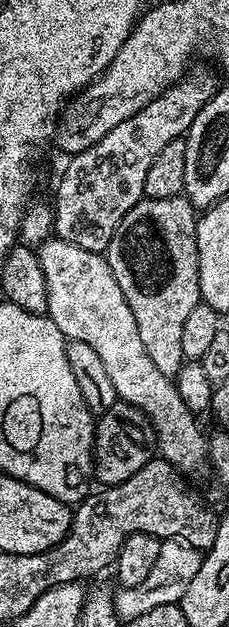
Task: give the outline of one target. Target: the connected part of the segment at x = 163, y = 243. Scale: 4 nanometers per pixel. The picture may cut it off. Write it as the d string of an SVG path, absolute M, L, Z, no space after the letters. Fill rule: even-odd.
M145 197L132 206L126 217L122 217L106 252L108 264L114 273L114 281L118 281L118 289L122 289L134 313L134 321L138 321L138 337L142 337L142 345L146 345L150 361L154 361L154 366L169 377L175 377L186 362L182 353L182 325L186 325L186 317L190 317L194 305L202 302L198 285L197 218L197 208L183 197Z

